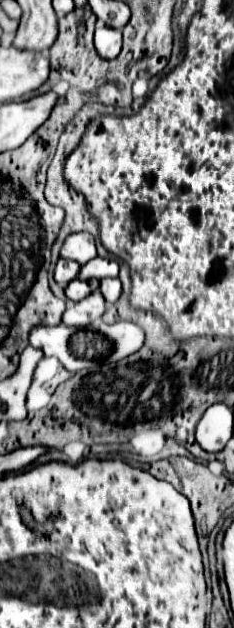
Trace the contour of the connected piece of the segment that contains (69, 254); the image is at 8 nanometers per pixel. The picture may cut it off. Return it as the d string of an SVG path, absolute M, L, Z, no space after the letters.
M73 233L73 235L69 235L65 239L65 243L63 243L63 249L61 249L63 259L77 261L79 265L85 265L95 255L97 255L95 239L89 233Z

